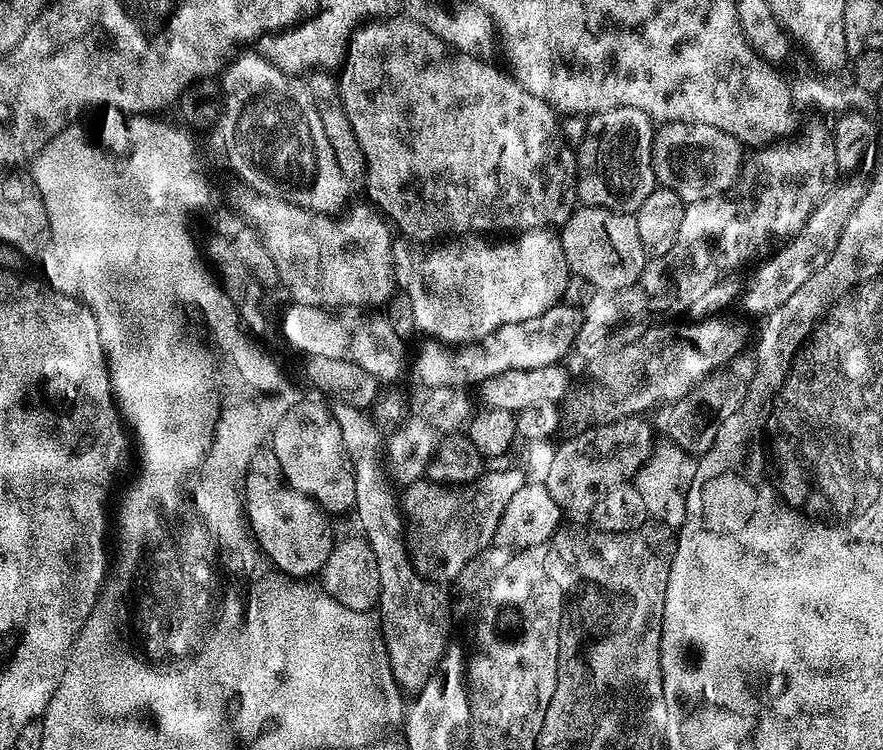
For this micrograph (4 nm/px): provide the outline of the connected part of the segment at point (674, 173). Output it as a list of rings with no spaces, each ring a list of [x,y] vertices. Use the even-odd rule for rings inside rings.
[[[661,123],[652,133],[652,174],[659,187],[670,190],[685,205],[723,196],[740,177],[746,159],[741,141],[714,126]]]

